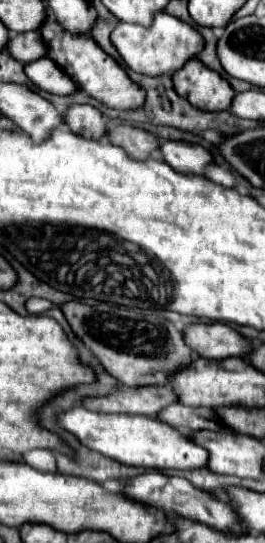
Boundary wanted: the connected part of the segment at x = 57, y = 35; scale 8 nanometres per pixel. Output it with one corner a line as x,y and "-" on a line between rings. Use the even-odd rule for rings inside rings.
47,19
41,27
41,33
47,41
49,47
49,57
75,81
75,85
85,91
89,97
97,99
99,103
111,107
111,109
119,109
119,111
127,111
127,109
139,109
145,103
145,91
133,83
127,75
127,71
113,59
109,57
89,35
73,35
73,33
65,33
65,29
61,25
57,25
57,21

